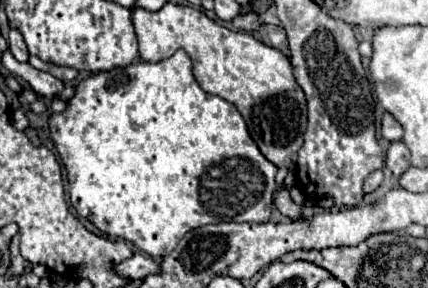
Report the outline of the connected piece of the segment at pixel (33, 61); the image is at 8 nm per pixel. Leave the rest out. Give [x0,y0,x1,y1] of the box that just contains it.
[28,57,78,83]

